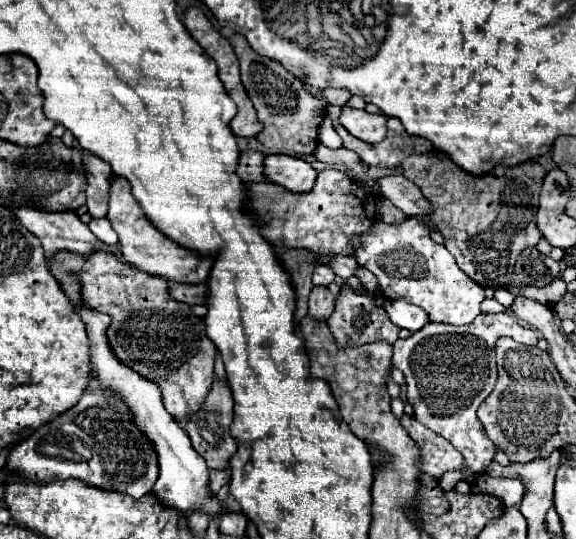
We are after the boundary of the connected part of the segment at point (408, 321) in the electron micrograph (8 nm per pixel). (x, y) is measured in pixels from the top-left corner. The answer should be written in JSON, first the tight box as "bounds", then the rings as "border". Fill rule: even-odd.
{"bounds":[383,300,429,332],"border":[[[387,300],[383,308],[393,324],[397,324],[399,328],[407,328],[411,332],[421,330],[429,322],[429,314],[425,314],[425,310],[413,304],[405,304],[401,300]]]}

